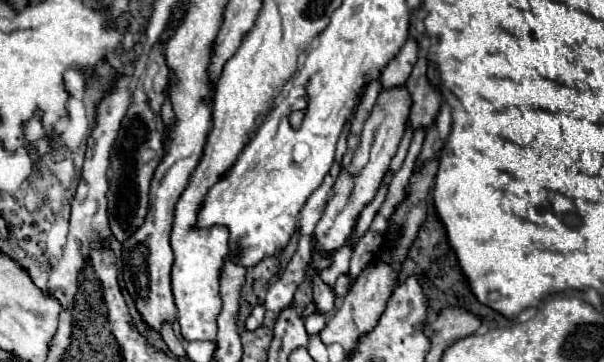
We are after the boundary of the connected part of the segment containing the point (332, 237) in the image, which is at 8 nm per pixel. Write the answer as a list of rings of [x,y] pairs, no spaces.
[[[405,87],[385,89],[377,97],[377,103],[375,103],[371,115],[365,121],[365,129],[361,133],[361,143],[359,143],[359,147],[357,147],[357,151],[353,155],[353,161],[337,177],[337,181],[333,185],[333,191],[331,191],[331,197],[327,201],[327,207],[323,211],[323,217],[315,227],[315,237],[319,241],[319,247],[325,251],[325,255],[313,253],[313,261],[315,261],[319,271],[333,263],[333,253],[339,247],[345,245],[345,239],[351,235],[351,229],[355,225],[357,215],[375,197],[375,193],[377,193],[377,189],[381,185],[381,179],[383,179],[385,171],[389,169],[389,163],[395,157],[397,147],[399,147],[399,143],[403,139],[409,105],[411,105],[411,99],[409,99]]]

